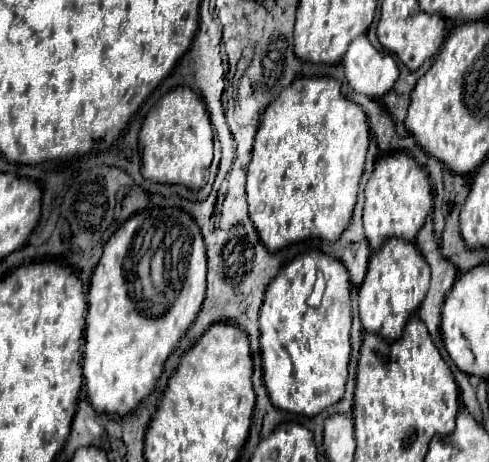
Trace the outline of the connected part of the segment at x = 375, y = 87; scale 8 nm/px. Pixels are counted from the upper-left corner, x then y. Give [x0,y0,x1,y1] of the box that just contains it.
[344,36,398,100]

